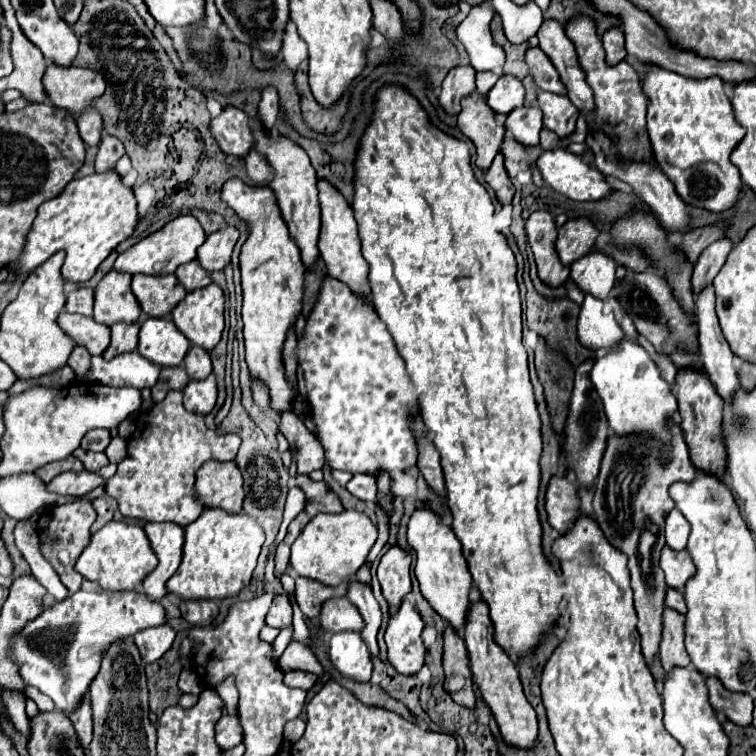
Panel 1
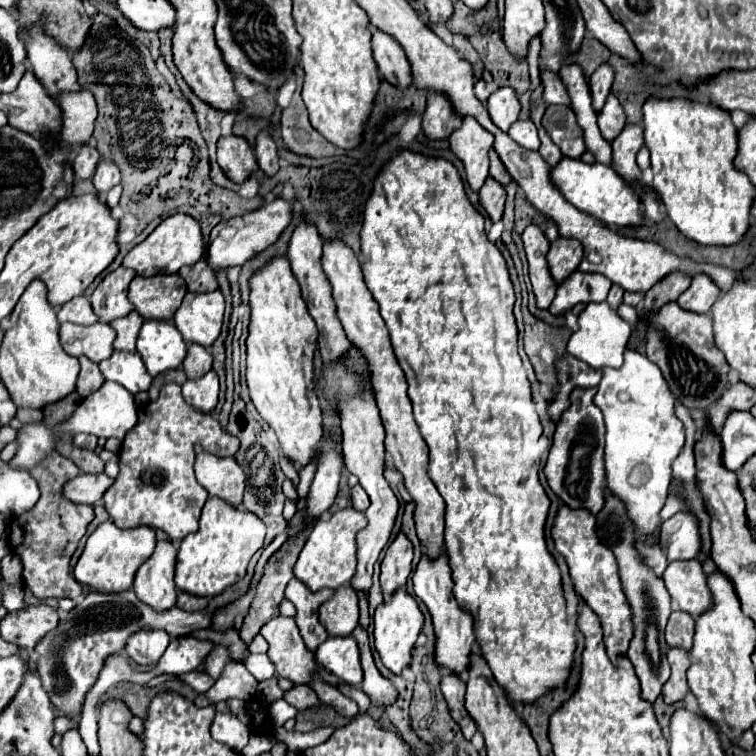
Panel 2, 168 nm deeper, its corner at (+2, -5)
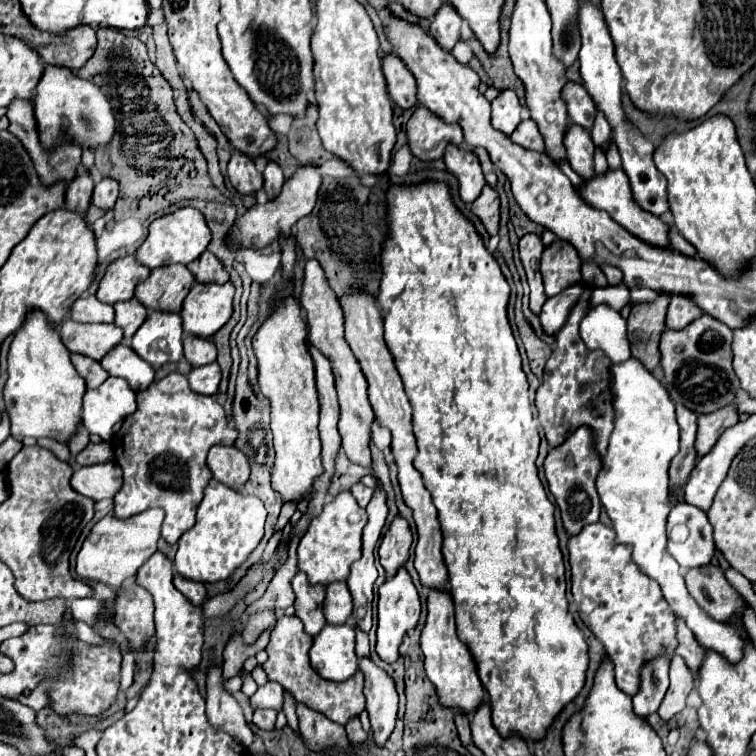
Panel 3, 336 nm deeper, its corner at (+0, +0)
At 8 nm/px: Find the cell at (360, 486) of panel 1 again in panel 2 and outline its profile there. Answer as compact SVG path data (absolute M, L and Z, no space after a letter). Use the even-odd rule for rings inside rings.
M358 484L352 488L352 506L360 512L364 512L368 506L370 506L370 500L368 500L368 494L364 492L364 488Z

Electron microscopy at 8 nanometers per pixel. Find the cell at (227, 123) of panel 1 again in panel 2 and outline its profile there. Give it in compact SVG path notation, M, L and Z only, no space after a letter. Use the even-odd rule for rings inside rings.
M238 136L220 138L218 164L220 164L222 172L236 184L242 184L258 170L258 164L256 164L250 144Z

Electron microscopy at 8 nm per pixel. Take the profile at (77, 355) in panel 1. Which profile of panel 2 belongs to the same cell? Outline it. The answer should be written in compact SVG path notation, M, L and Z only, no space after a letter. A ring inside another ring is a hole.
M80 356L78 360L80 360L80 376L78 376L76 392L80 398L86 398L104 384L104 376L98 370L98 364L90 362L86 356Z

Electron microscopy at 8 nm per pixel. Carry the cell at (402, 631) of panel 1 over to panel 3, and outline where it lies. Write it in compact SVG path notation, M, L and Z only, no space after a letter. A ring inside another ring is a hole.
M404 567L398 569L398 573L388 579L384 585L378 589L378 641L376 641L376 653L380 655L382 661L386 663L396 663L400 659L400 645L410 629L418 625L420 619L420 597L418 591Z

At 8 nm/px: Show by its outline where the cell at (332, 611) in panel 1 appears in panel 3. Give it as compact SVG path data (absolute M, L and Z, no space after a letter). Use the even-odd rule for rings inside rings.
M336 581L326 587L324 617L330 625L344 625L352 615L352 595L344 581Z

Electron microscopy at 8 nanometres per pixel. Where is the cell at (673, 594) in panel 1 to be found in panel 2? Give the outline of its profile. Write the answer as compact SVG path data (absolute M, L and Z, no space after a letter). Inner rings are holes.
M672 612L666 624L666 644L670 648L684 648L690 652L694 636L694 618L682 612Z

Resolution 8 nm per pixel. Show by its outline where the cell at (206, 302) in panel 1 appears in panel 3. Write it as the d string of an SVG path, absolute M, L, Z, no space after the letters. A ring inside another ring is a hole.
M196 283L184 299L182 327L186 335L210 339L232 315L234 285L202 285Z

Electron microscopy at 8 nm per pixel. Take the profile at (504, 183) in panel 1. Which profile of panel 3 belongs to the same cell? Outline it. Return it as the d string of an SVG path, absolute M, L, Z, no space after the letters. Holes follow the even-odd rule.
M486 185L480 193L480 197L472 203L472 211L482 219L486 231L490 235L498 233L498 221L500 221L500 199L494 187Z

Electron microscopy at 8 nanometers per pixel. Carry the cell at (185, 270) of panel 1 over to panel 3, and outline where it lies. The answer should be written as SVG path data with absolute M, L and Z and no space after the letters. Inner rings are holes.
M204 251L196 261L188 263L188 269L192 271L198 283L226 283L228 281L228 271L208 251Z

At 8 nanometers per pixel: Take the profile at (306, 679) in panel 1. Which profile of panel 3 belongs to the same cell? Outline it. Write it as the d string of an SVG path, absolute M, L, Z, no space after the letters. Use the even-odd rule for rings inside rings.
M298 703L296 713L298 713L300 733L312 749L324 749L332 753L348 749L348 737L344 727L332 723L322 713L310 709L306 703Z

